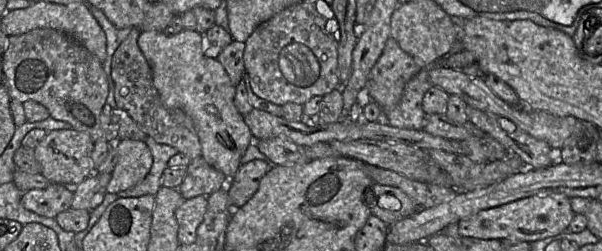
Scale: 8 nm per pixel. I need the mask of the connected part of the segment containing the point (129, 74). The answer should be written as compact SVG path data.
M133 27L129 36L116 49L111 64L111 77L114 82L114 97L116 107L126 111L137 123L148 137L156 143L176 148L180 153L186 155L191 161L200 157L202 153L201 144L195 130L192 119L181 109L166 107L153 84L151 67L138 46L138 38L142 31Z

